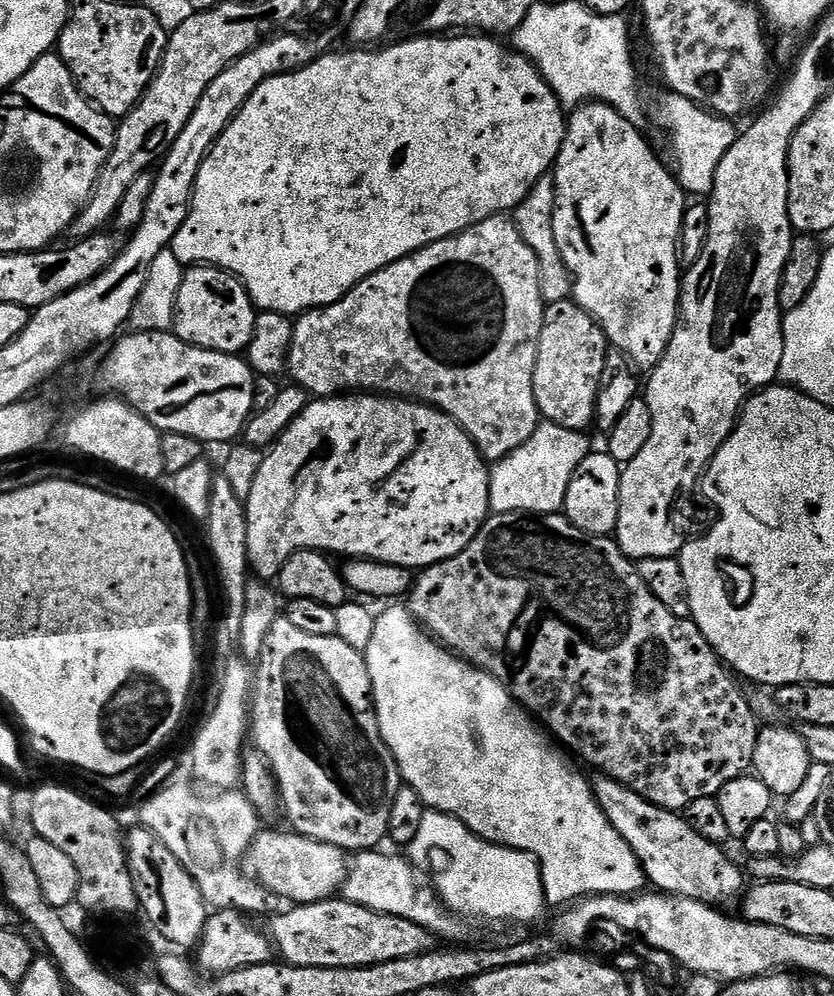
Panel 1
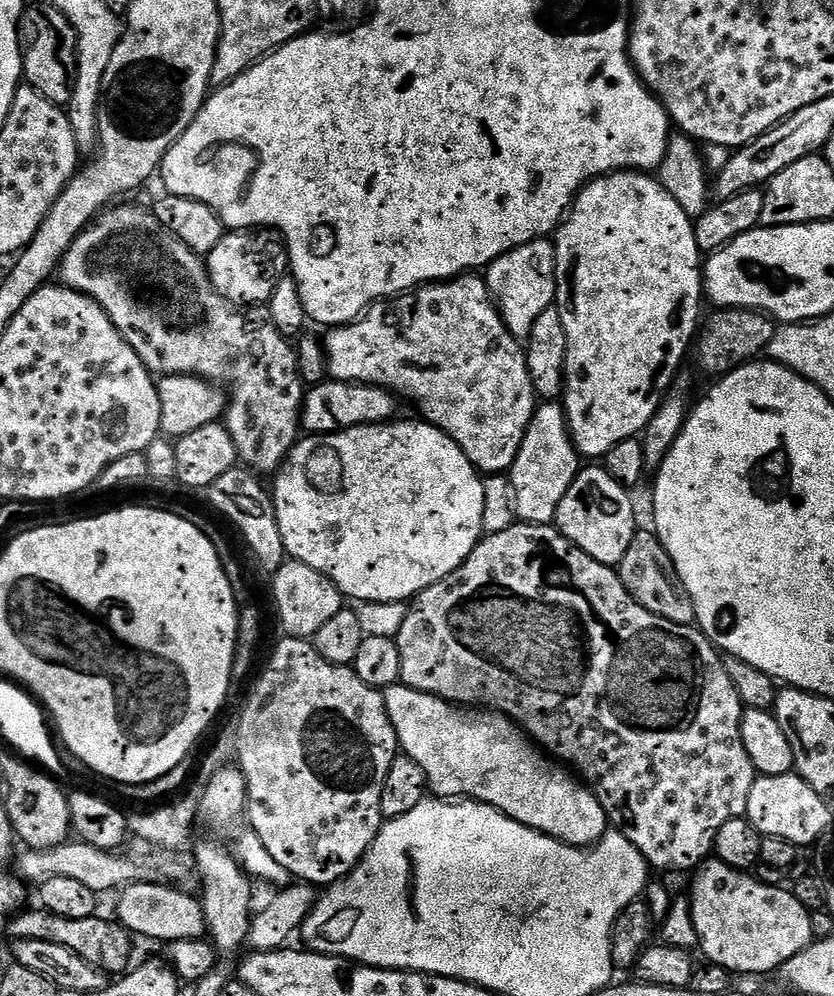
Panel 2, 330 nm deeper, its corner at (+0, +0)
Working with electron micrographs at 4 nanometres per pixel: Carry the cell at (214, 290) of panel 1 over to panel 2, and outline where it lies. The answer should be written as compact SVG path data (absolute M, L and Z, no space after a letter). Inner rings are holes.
M232 230L225 234L206 257L208 277L222 299L233 306L267 305L274 286L289 271L288 249L275 230Z

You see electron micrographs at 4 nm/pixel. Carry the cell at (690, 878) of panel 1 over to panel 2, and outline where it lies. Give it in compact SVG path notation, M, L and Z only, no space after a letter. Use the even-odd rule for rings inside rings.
M715 858L709 859L692 878L690 899L694 930L698 930L699 951L704 952L703 959L707 963L722 966L733 974L749 972L756 976L759 972L775 973L783 964L790 962L794 954L806 950L813 943L814 937L810 930L812 912L802 906L802 902L798 902L795 891L788 889L787 892L784 886L764 884L755 875L726 866Z

